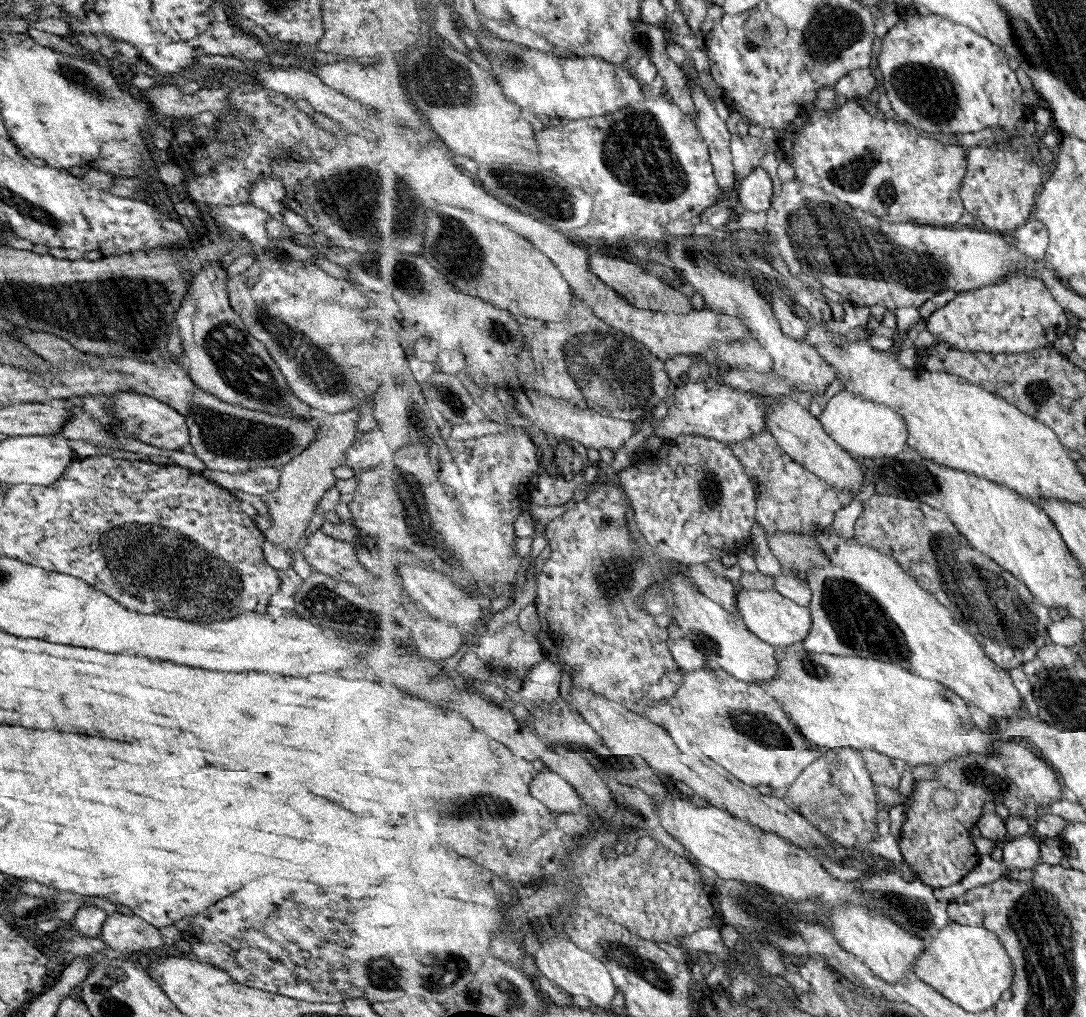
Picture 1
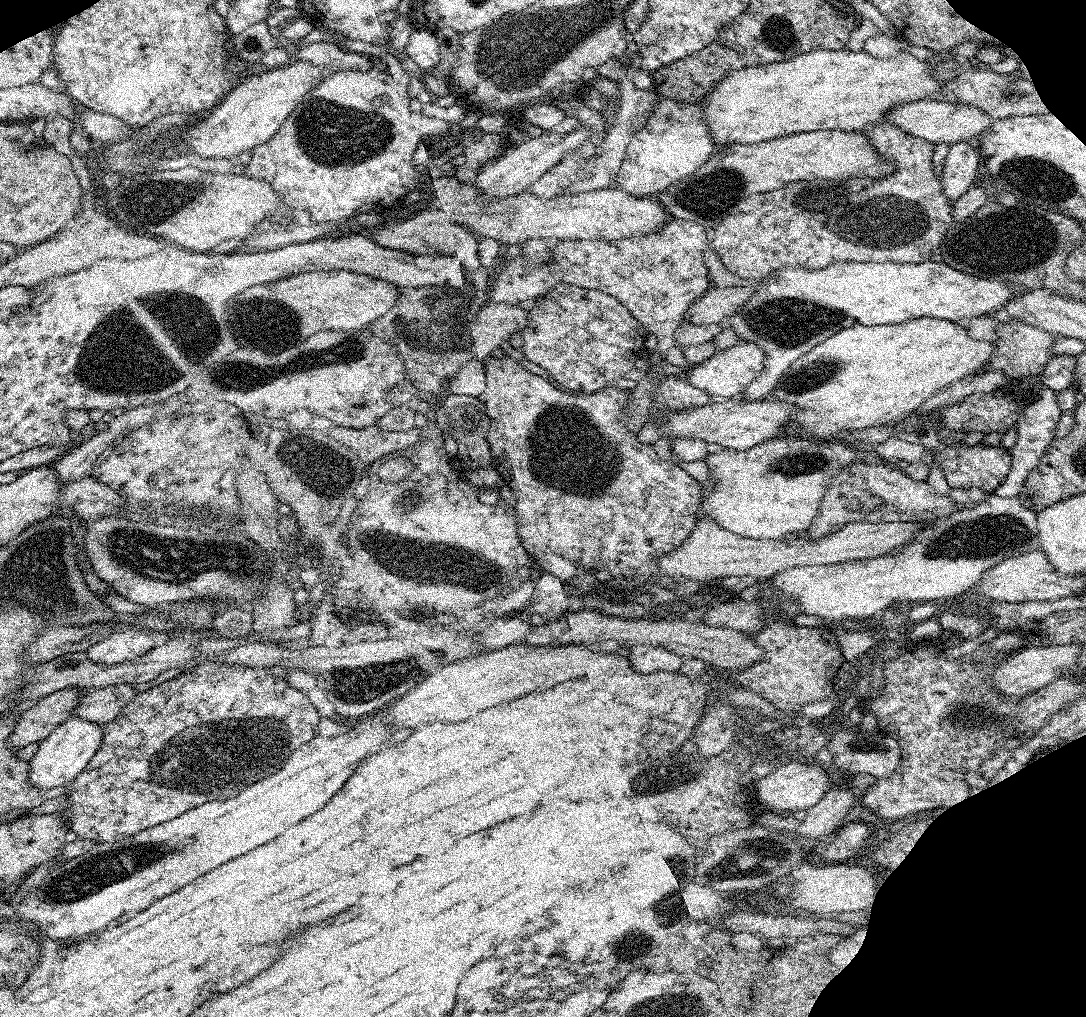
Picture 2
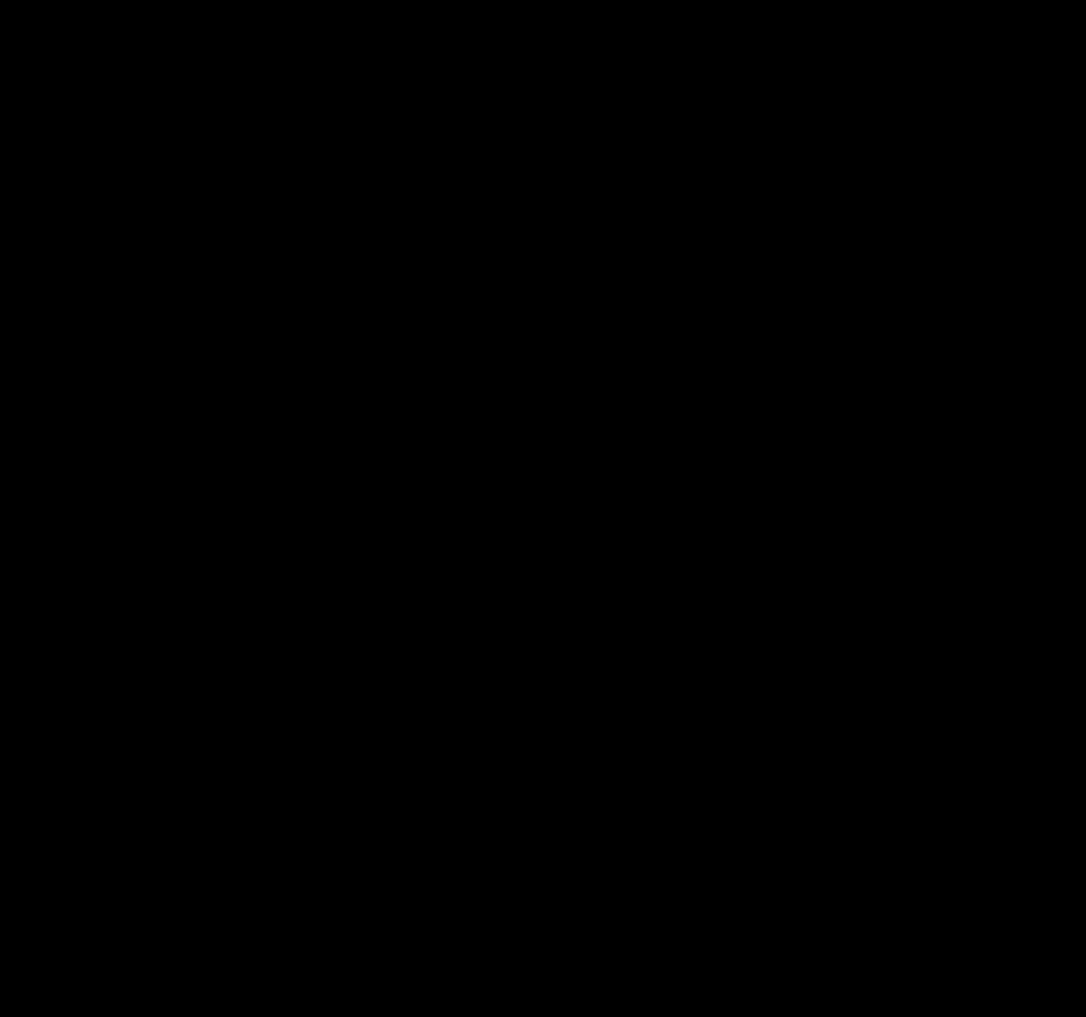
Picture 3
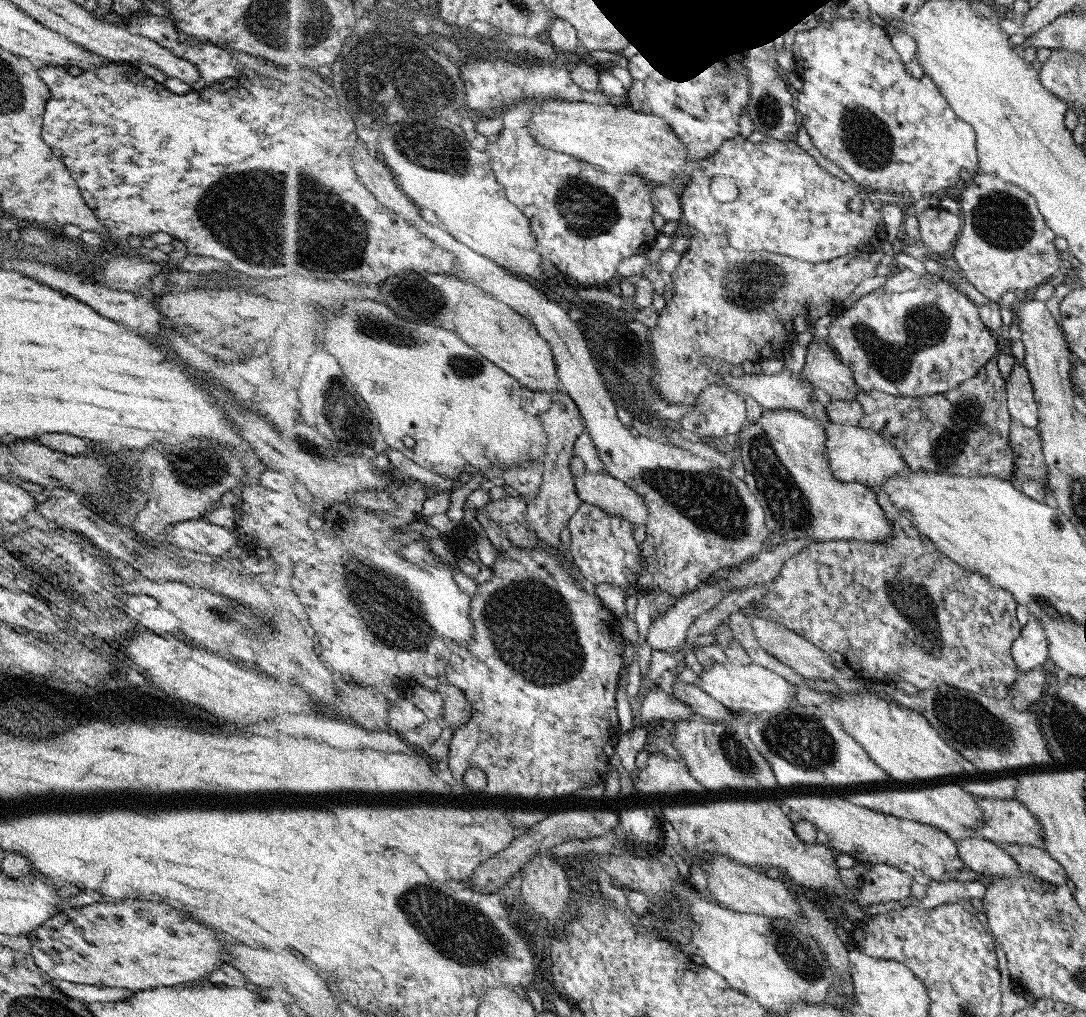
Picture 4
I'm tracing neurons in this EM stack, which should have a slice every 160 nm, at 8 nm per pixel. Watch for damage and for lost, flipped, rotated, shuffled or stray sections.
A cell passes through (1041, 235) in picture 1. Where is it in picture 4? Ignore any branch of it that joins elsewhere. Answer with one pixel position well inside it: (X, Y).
(920, 343)

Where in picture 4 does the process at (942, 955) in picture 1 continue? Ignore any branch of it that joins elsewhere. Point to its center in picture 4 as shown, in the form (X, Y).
(891, 1001)

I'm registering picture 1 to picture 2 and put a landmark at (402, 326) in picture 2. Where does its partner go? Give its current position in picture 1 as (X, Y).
(580, 351)

